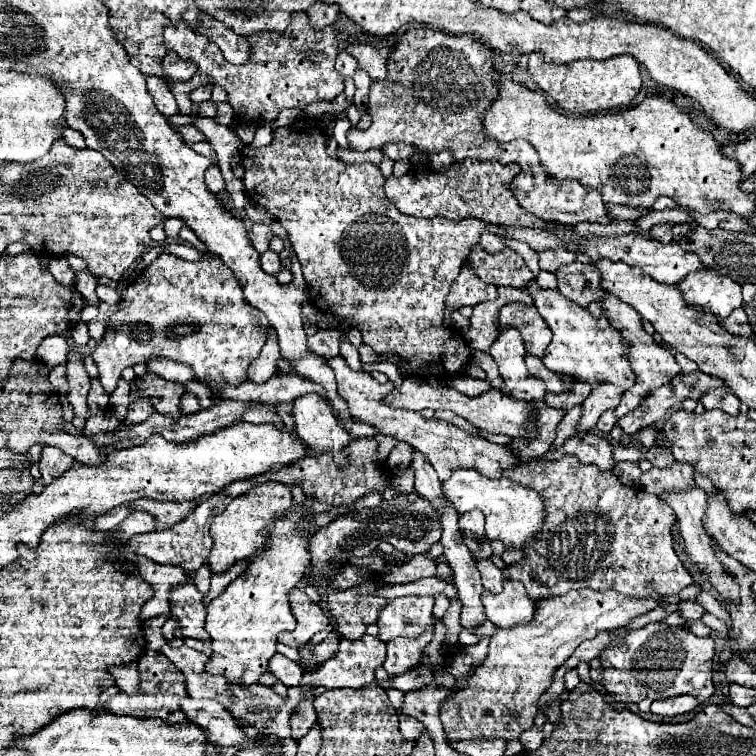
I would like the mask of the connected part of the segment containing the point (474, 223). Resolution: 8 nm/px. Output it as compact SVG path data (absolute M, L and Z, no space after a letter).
M301 120L293 126L285 126L285 128L277 128L277 132L273 134L273 142L265 148L251 148L245 146L241 152L243 158L243 166L245 166L245 174L243 174L243 184L245 190L249 194L249 198L253 202L257 202L259 206L263 206L289 234L291 238L291 246L301 262L301 270L303 270L303 278L309 284L309 302L319 308L325 314L333 314L341 320L345 320L349 326L357 328L363 336L363 342L369 344L373 348L373 352L379 358L385 358L385 354L397 356L399 358L399 372L403 374L411 374L411 376L419 376L419 378L437 378L437 380L447 380L453 374L463 372L469 366L469 344L463 340L463 336L455 336L455 332L451 328L447 328L445 324L445 296L449 292L449 284L453 284L453 280L457 278L457 272L461 270L461 264L467 260L471 246L479 242L479 234L485 230L485 222L481 220L447 220L443 216L433 216L433 218L417 218L417 216L405 216L401 214L393 202L387 200L385 192L383 192L383 182L385 176L381 172L381 168L377 164L343 164L331 156L327 156L327 138L325 134L311 122L311 120Z

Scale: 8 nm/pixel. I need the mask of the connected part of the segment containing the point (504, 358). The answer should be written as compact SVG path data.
M507 326L491 344L489 354L499 366L499 374L517 400L543 400L545 382L529 374L525 366L525 342L517 328Z

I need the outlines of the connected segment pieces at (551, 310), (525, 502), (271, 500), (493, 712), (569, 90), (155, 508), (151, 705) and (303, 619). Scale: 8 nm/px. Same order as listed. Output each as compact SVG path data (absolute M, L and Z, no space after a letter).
M531 280L525 288L531 294L541 318L553 332L553 338L541 358L549 370L577 376L591 388L609 382L621 390L627 390L635 384L633 370L629 368L629 344L623 342L621 334L611 326L607 316L595 318L587 308L569 300L559 290L543 290L535 280Z
M457 468L451 478L443 482L443 494L451 500L459 514L479 508L485 514L485 534L489 540L501 540L505 546L523 548L539 532L545 520L541 498L531 488L523 488L509 478L491 480L475 468Z
M267 482L267 492L257 494L259 488L251 494L237 496L213 522L211 522L211 538L213 538L213 548L209 554L209 568L213 574L221 574L229 570L237 560L249 558L253 552L257 552L263 544L265 538L269 536L269 530L273 520L279 516L285 516L285 512L291 508L291 488L279 482Z
M591 588L571 590L563 596L541 598L535 602L535 614L529 624L517 624L501 630L491 638L489 654L469 678L467 688L455 692L441 710L441 720L447 738L517 738L533 726L539 696L551 686L555 670L575 652L583 640L595 638L603 630L627 626L641 614L657 608L663 596L651 592L643 598L617 594L615 590L599 592Z
M541 52L529 54L527 62L529 76L533 82L547 92L559 108L573 114L597 114L601 110L613 110L629 106L631 100L641 90L641 74L639 64L633 56L613 56L607 60L575 60L571 64L553 64L543 62Z
M137 498L133 502L129 502L129 508L143 510L147 514L151 514L157 522L159 530L167 530L171 526L175 526L177 522L181 522L183 518L187 518L193 510L195 510L197 502L157 502L157 500L145 500L145 498Z
M145 650L137 665L140 673L138 692L135 696L125 696L125 694L115 696L109 704L109 710L117 712L117 715L137 716L137 718L163 718L169 722L185 720L179 708L179 700L187 694L183 674L161 652L155 650Z
M297 587L290 591L289 602L291 612L297 620L297 628L293 632L281 634L279 642L293 648L301 648L301 644L307 644L317 632L327 628L329 620L319 608L319 604L311 602L305 592Z

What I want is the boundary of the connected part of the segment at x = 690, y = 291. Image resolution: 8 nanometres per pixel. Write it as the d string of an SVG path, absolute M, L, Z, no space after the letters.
M709 268L691 272L679 282L679 288L691 306L721 318L727 318L735 308L743 306L741 284Z

